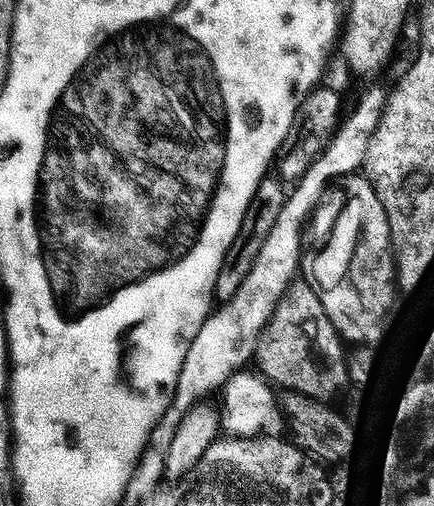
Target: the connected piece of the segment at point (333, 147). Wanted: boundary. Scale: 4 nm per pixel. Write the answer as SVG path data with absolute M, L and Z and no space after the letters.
M374 84L371 88L366 88L362 92L362 97L354 104L354 109L350 113L345 113L344 119L334 129L334 135L325 148L318 153L318 157L308 166L308 170L293 185L294 189L286 192L286 200L282 204L280 214L276 214L276 222L272 222L272 230L268 230L268 238L264 238L264 246L256 254L248 274L240 282L240 286L202 325L198 328L198 333L189 337L188 343L184 348L182 365L178 367L178 378L172 384L172 396L174 392L174 404L179 408L179 413L189 413L194 408L193 404L205 394L206 390L219 382L229 373L228 368L234 360L242 356L242 352L249 353L252 345L257 341L258 335L265 328L270 316L276 310L278 299L284 294L284 290L289 284L294 283L300 272L300 261L304 249L304 229L311 219L312 213L318 208L320 201L323 199L322 191L326 188L329 180L337 181L341 176L348 176L351 173L357 173L363 167L366 159L366 147L376 130L376 126L382 117L382 111L386 105L388 92L384 87Z

